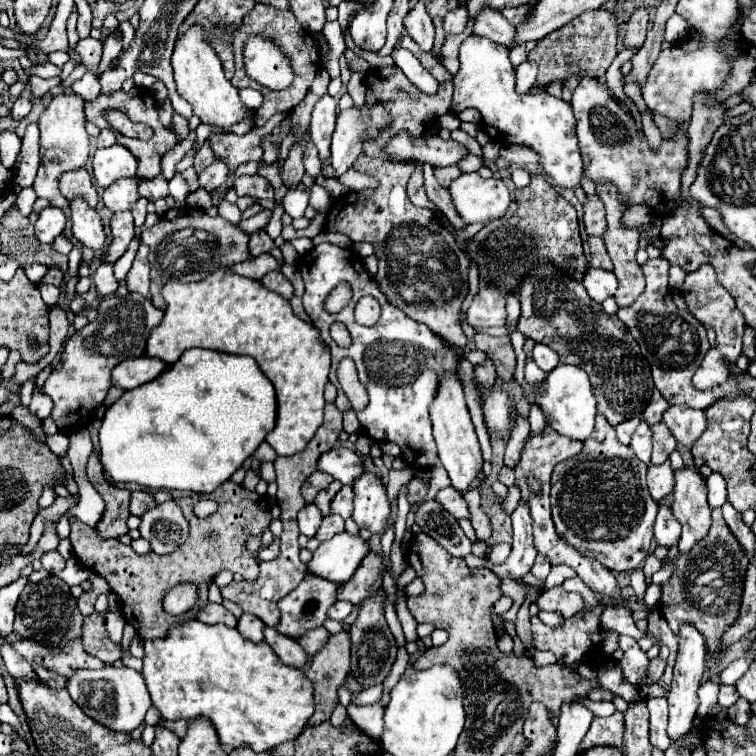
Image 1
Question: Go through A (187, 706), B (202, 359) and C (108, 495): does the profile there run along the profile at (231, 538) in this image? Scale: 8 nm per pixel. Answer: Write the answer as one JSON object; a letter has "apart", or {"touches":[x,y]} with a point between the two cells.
{"A":{"touches":[158,637]},"B":{"touches":[200,492]},"C":{"touches":[101,537]}}

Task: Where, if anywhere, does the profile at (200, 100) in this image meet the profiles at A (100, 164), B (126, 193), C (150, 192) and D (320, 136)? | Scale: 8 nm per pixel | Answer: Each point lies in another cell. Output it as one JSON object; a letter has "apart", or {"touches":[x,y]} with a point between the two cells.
{"A":"apart","B":"apart","C":"apart","D":"apart"}

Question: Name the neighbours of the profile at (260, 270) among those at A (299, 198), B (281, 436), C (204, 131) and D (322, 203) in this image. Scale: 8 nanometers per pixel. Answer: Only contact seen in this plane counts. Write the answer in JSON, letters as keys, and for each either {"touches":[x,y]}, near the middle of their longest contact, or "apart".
{"A":"apart","B":{"touches":[242,275]},"C":"apart","D":"apart"}

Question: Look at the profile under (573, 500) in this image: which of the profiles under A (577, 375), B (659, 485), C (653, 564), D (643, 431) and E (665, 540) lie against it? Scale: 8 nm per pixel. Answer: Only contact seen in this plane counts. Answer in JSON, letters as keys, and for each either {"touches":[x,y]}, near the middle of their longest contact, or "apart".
{"A":{"touches":[593,429]},"B":{"touches":[647,487]},"C":{"touches":[644,560]},"D":{"touches":[637,457]},"E":{"touches":[654,521]}}

